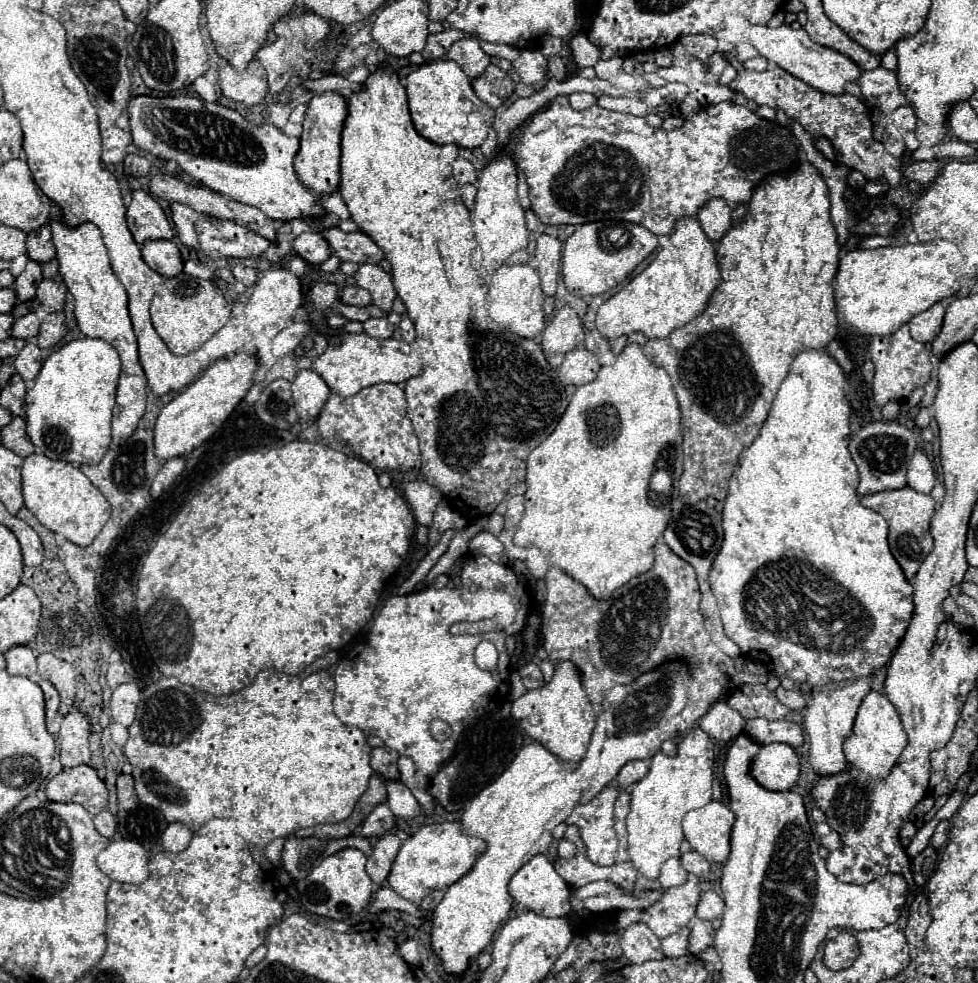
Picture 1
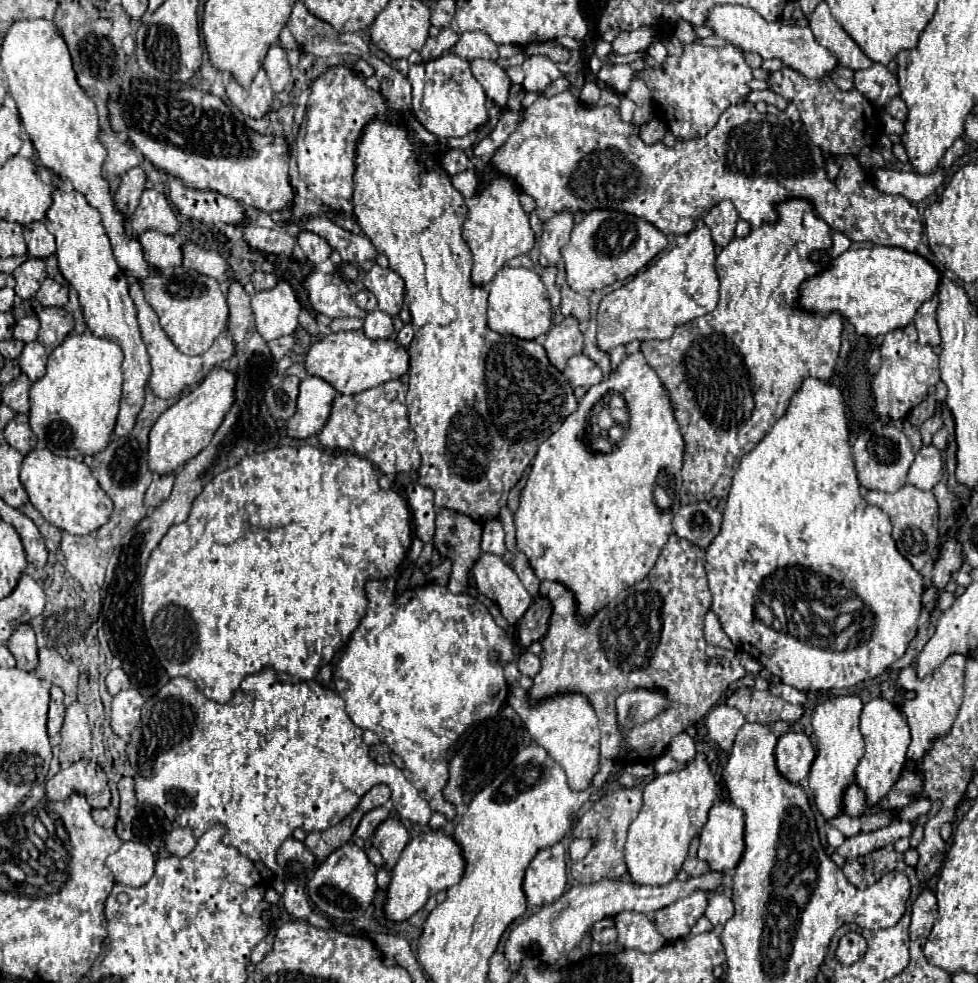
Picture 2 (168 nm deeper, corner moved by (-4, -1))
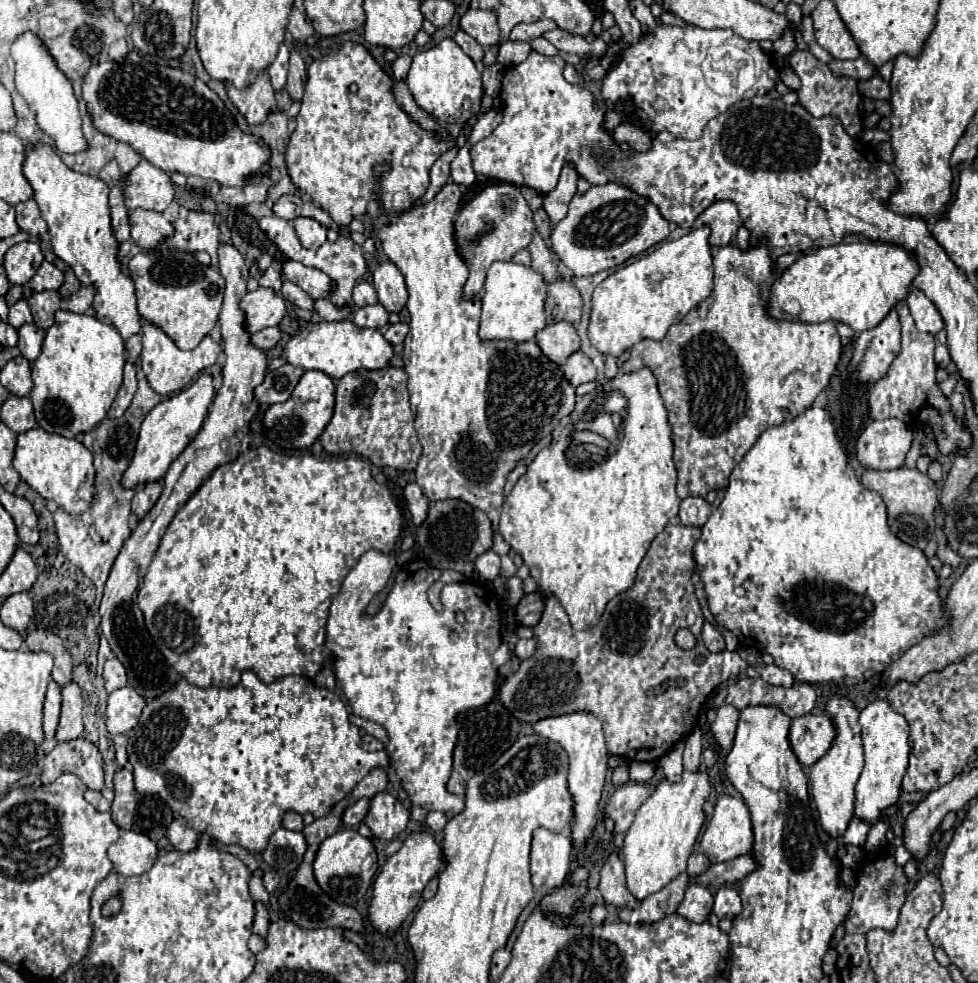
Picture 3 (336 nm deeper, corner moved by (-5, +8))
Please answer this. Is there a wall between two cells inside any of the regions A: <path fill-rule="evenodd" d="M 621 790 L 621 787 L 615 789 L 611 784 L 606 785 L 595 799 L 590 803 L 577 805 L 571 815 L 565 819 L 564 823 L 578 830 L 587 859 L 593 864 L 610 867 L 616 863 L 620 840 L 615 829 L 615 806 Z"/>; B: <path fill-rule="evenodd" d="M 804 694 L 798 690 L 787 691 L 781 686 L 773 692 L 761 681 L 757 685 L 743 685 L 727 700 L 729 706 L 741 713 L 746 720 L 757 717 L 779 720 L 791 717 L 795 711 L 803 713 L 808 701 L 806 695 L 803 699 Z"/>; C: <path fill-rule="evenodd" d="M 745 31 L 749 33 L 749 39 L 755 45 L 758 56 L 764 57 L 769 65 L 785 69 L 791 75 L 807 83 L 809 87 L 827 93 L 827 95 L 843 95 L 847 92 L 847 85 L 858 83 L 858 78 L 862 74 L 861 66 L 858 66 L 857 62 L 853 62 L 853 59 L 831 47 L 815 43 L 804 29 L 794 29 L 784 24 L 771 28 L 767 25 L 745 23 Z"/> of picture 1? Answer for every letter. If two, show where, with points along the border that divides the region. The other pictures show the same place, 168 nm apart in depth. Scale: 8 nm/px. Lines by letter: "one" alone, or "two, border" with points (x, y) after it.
A: one
B: two, border (774, 692), (776, 698), (792, 713)
C: one

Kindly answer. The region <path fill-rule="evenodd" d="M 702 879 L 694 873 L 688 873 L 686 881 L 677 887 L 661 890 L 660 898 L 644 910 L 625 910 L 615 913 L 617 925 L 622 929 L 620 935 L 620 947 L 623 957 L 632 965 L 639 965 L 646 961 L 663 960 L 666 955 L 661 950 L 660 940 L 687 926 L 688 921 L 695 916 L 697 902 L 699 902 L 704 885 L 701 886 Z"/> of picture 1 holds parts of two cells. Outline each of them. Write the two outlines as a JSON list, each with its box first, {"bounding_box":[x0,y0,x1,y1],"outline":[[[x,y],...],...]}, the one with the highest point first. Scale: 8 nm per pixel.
[{"bounding_box":[615,873,704,940],"outline":[[[688,873],[687,879],[682,885],[661,890],[660,898],[657,898],[656,902],[652,903],[652,906],[648,906],[644,910],[625,910],[615,913],[617,925],[622,930],[625,930],[629,925],[643,922],[660,940],[677,933],[680,929],[686,928],[688,921],[695,916],[697,902],[699,902],[704,889],[704,885],[701,886],[699,883],[702,883],[702,879],[695,876],[694,873]]]},{"bounding_box":[620,922,666,965],"outline":[[[636,922],[622,930],[620,947],[623,957],[632,965],[666,958],[661,950],[660,939],[643,922]]]}]

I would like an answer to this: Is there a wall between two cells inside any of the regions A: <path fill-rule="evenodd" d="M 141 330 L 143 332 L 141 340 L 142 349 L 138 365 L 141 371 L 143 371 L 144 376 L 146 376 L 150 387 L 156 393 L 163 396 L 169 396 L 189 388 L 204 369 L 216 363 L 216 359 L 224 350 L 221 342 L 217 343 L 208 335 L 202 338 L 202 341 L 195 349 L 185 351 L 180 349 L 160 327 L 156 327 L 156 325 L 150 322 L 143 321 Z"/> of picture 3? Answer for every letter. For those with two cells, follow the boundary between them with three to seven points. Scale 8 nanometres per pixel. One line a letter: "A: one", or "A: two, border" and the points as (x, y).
A: one

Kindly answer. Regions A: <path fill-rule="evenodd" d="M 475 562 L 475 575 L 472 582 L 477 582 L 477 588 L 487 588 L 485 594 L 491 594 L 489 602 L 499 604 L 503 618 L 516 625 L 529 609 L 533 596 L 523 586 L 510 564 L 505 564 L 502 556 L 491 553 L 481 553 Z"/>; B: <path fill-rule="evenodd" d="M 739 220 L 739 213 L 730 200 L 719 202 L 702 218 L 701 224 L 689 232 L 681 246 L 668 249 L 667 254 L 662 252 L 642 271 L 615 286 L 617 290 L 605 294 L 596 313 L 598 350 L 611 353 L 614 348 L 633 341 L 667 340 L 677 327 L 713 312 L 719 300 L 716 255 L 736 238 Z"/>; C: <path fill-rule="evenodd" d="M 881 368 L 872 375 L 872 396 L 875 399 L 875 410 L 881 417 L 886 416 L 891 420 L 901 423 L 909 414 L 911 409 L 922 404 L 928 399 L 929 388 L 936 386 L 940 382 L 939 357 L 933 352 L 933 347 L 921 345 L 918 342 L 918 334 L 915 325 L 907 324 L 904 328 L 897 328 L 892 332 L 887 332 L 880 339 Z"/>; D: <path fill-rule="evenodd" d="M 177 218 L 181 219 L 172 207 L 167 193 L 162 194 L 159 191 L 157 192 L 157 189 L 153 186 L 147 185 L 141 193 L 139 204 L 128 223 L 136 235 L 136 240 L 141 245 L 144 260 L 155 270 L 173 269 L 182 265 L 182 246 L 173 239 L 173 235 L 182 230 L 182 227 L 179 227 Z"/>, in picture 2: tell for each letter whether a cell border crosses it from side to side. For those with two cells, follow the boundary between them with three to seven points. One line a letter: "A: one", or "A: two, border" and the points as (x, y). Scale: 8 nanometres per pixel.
A: one
B: two, border (701, 224), (703, 223), (708, 228), (713, 245), (718, 250)
C: one
D: two, border (136, 235), (149, 229), (172, 235)

